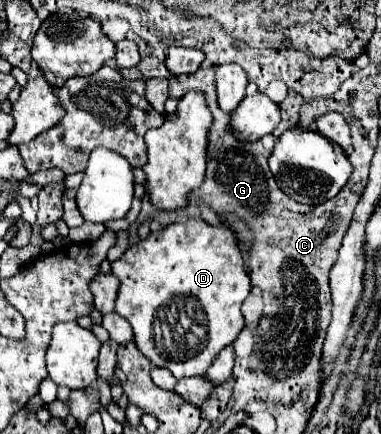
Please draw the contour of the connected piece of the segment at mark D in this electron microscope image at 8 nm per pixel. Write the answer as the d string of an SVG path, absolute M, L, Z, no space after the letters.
M202 219L172 223L158 233L150 233L144 241L130 245L128 251L112 263L112 273L120 279L116 313L132 325L138 351L150 359L152 365L168 369L176 379L206 373L210 361L214 361L244 327L240 307L252 285L236 245L236 235L226 225L212 227Z

